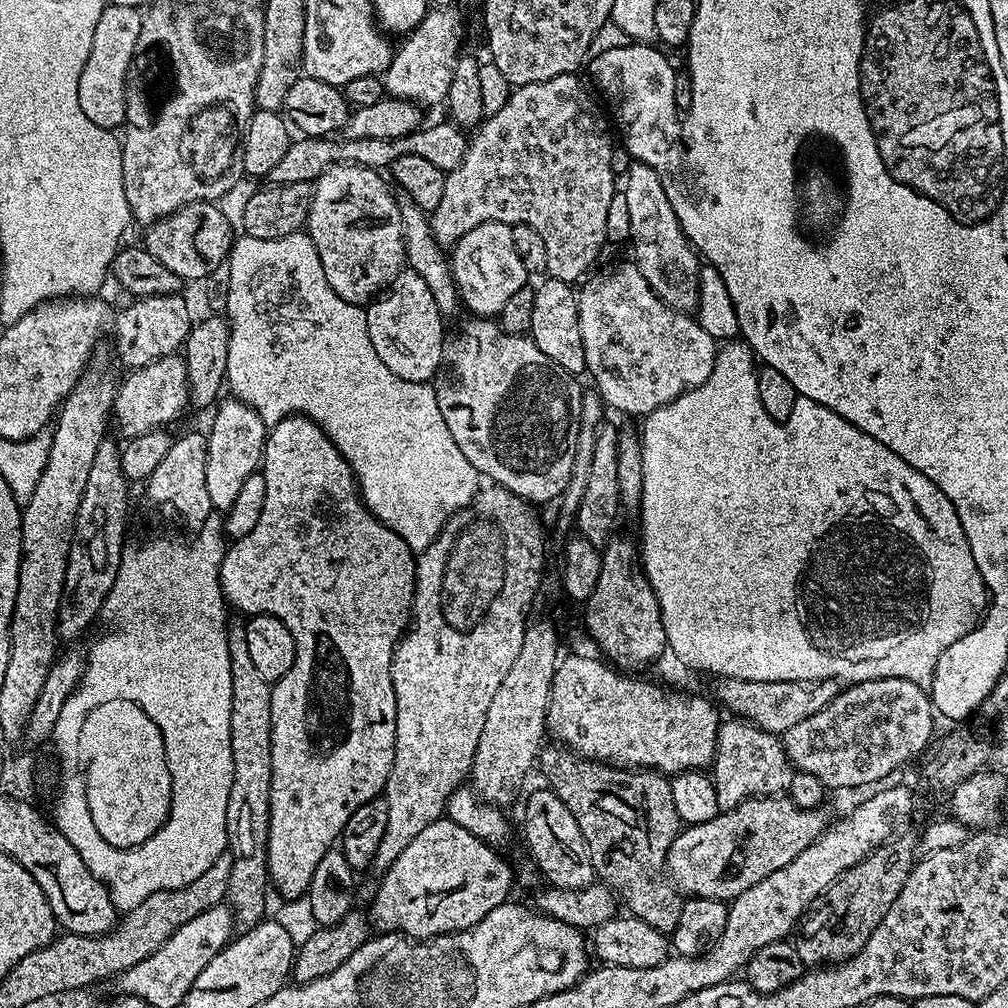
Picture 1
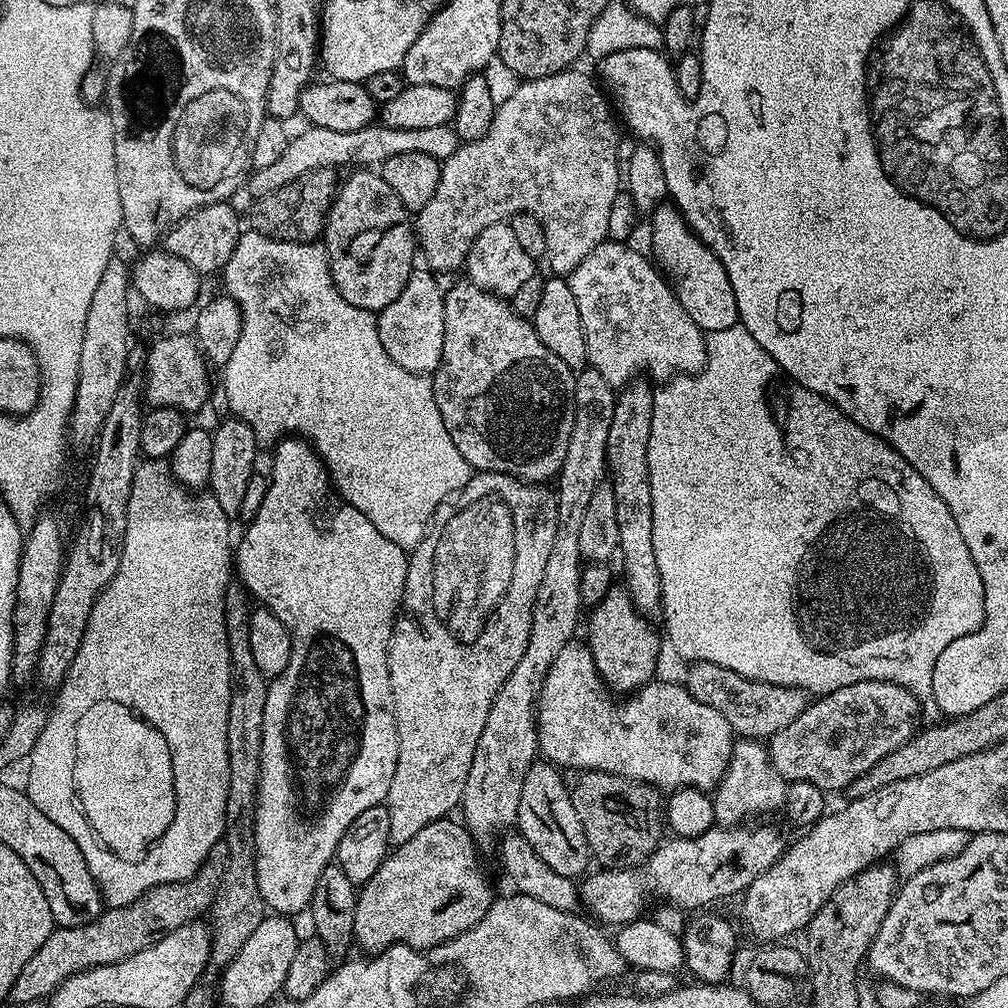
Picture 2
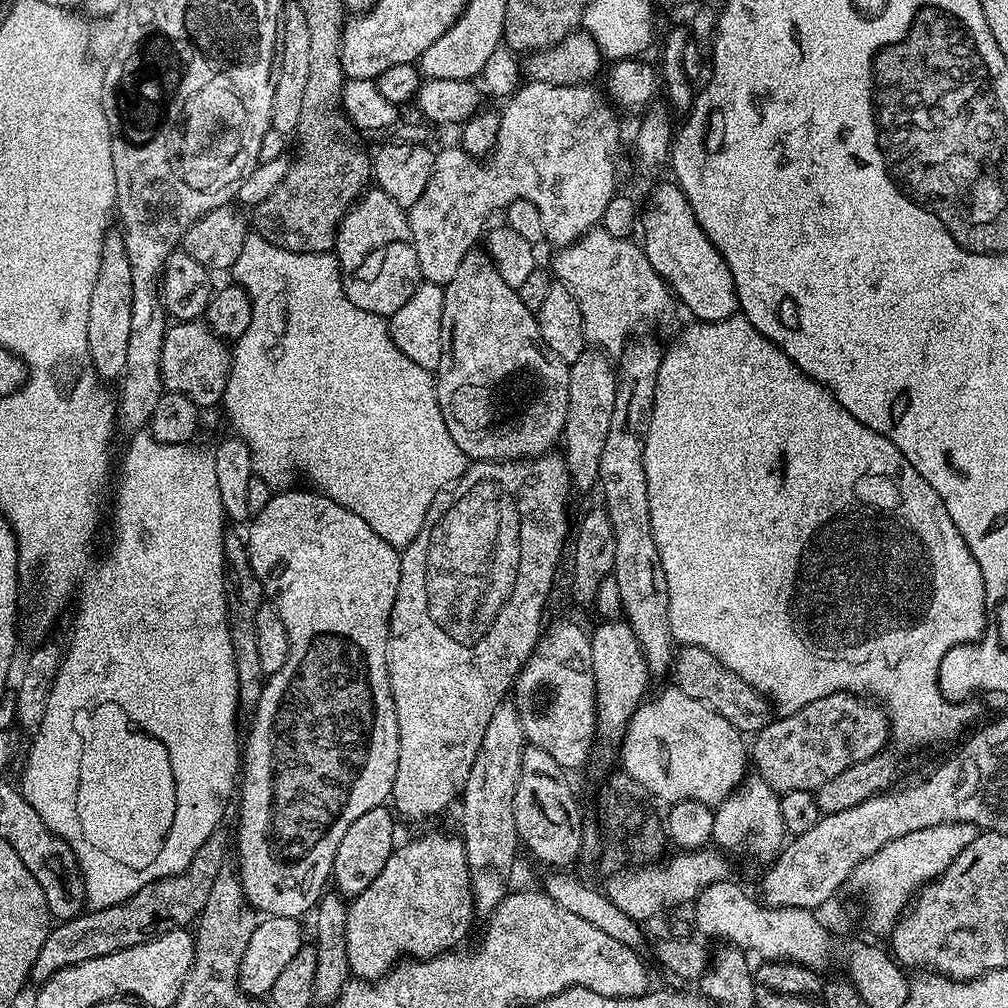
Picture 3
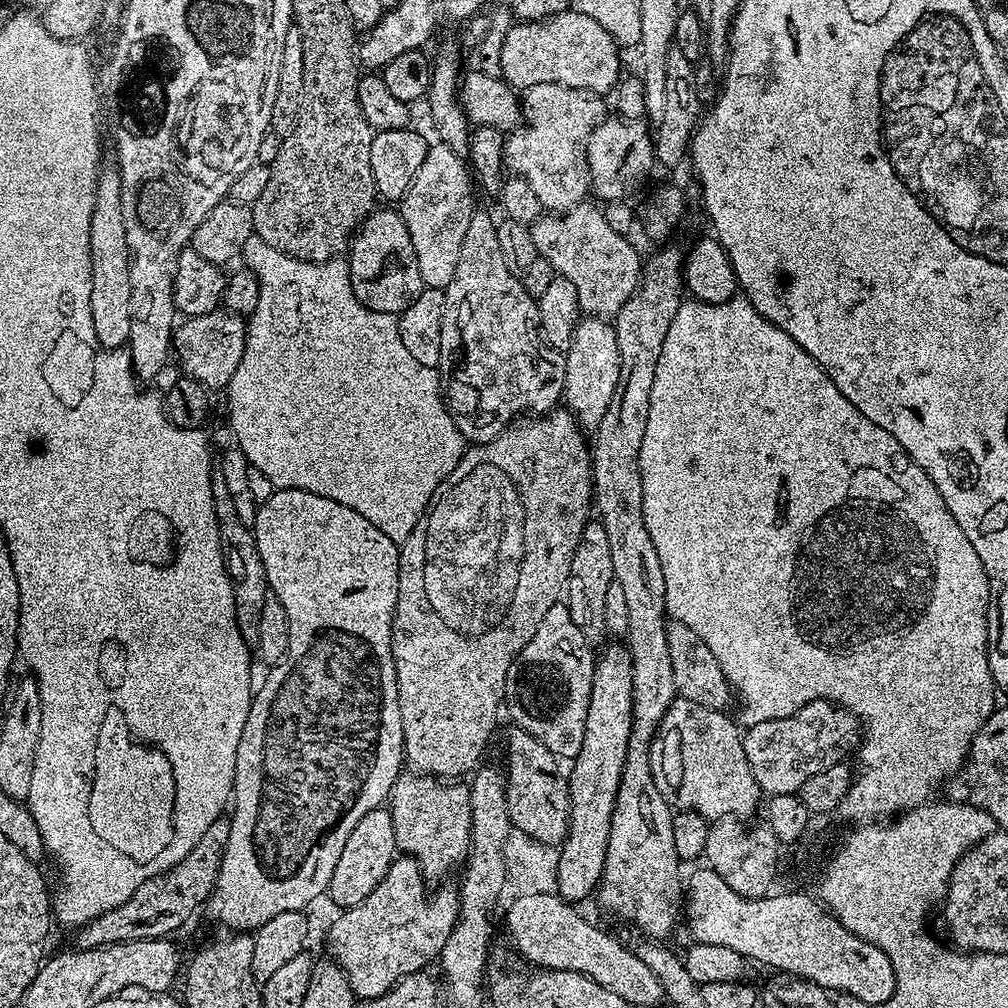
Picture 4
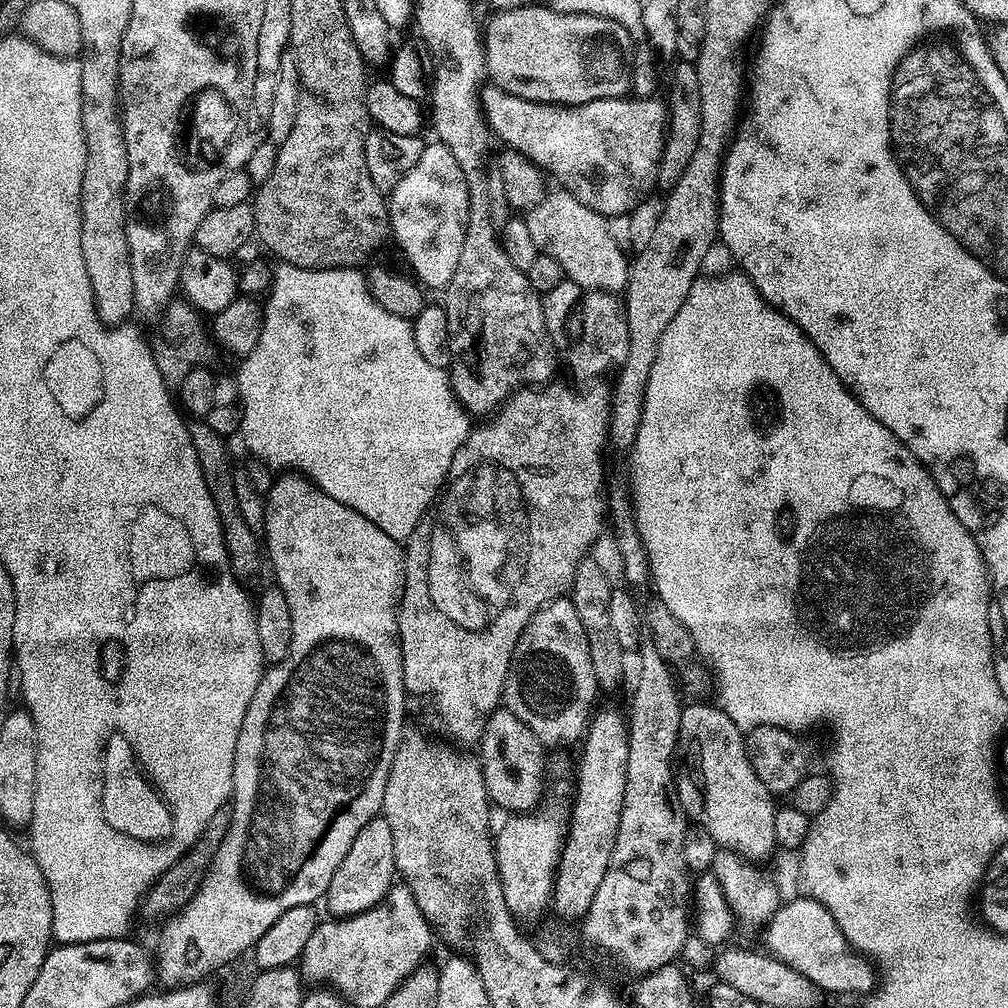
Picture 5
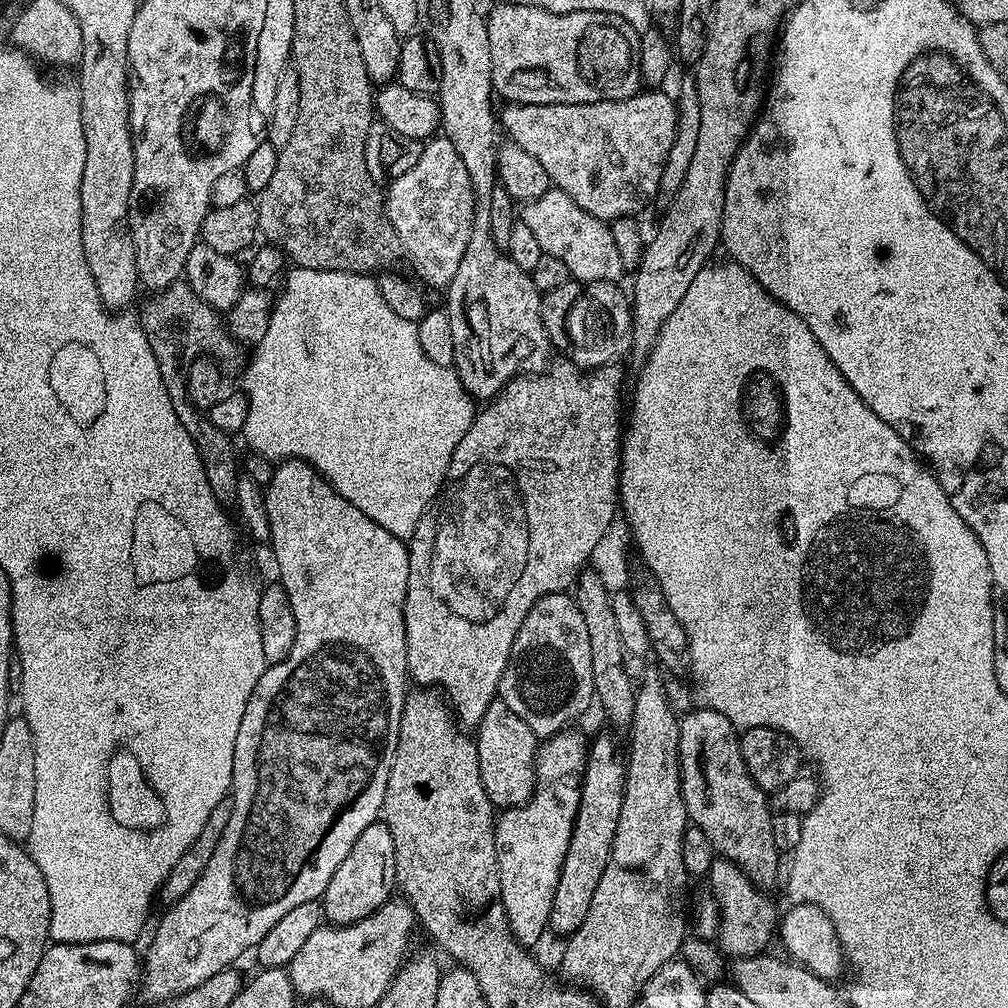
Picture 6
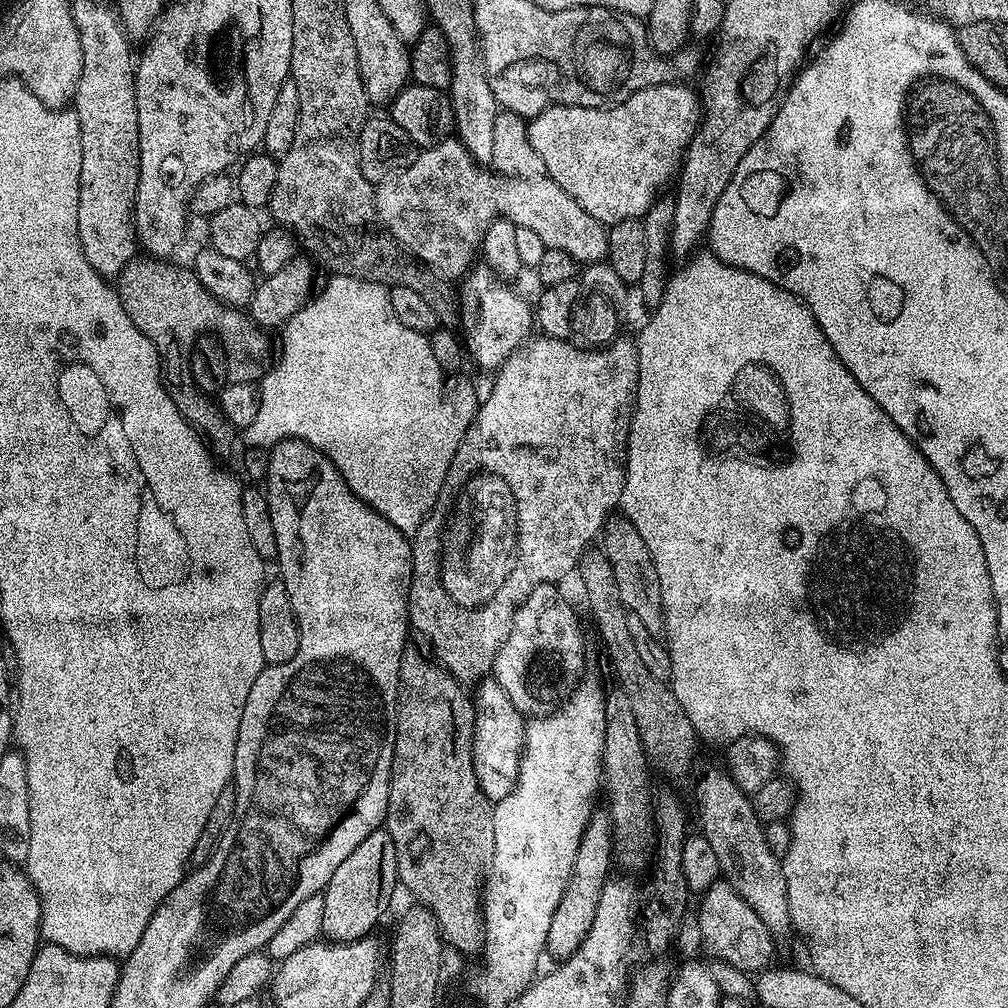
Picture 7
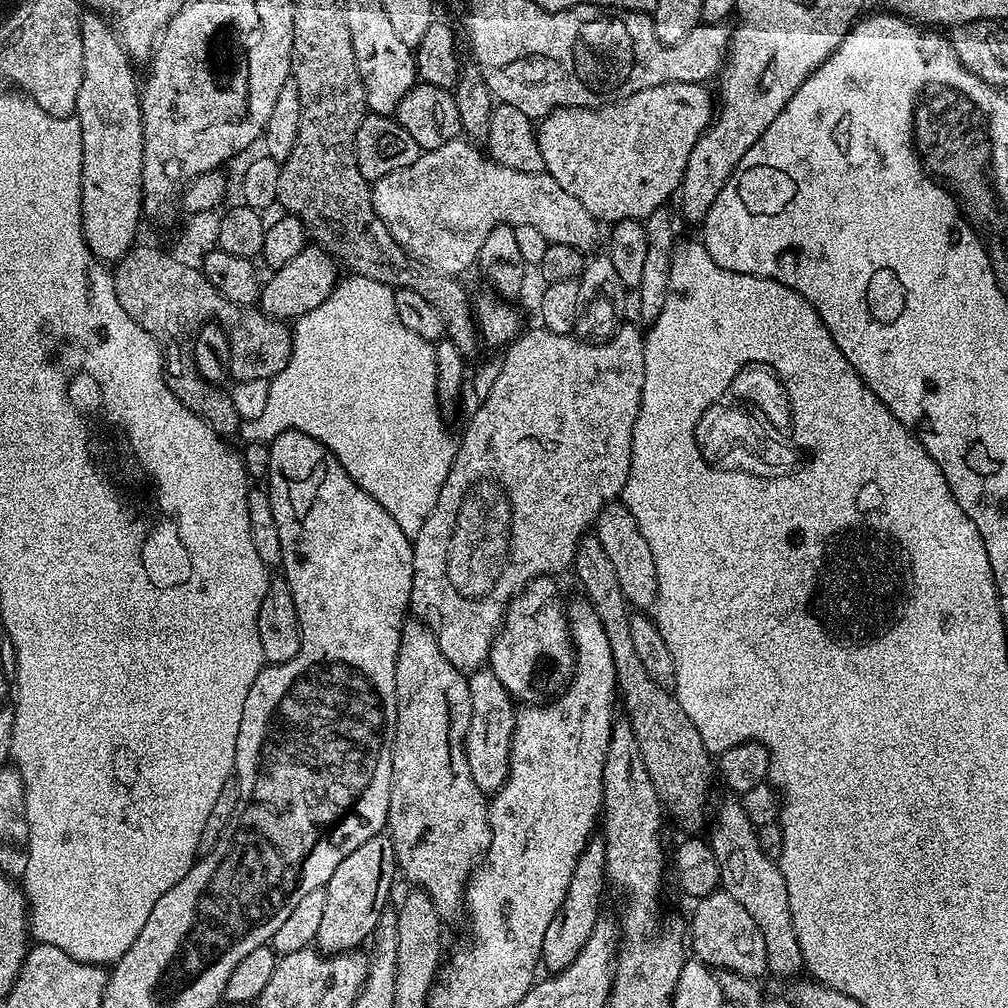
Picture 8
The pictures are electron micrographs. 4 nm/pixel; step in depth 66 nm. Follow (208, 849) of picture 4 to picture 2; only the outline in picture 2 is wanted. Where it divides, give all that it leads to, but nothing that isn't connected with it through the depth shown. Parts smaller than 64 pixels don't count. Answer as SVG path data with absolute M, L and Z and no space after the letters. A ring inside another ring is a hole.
M221 839L188 880L154 886L134 902L108 908L101 912L97 920L91 920L82 926L53 927L50 938L46 938L46 942L42 942L42 946L34 950L30 962L22 966L12 987L11 1003L26 1006L35 1000L43 1001L51 997L66 978L94 966L122 962L122 958L130 958L130 954L138 954L138 950L146 950L146 946L153 944L165 932L173 932L178 930L178 926L199 921L203 917L200 915L203 912L205 915L211 909L214 894L218 894L218 882L222 882L222 874L226 874L227 861L228 843Z

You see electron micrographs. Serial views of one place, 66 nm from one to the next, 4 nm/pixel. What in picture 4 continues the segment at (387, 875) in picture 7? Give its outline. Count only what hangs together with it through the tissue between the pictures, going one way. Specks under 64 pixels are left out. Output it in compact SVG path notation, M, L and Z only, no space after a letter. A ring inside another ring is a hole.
M384 806L370 810L370 814L366 814L362 822L354 826L354 830L350 830L350 838L346 838L346 846L338 857L338 866L334 866L334 874L328 883L327 899L332 899L340 910L358 906L370 898L370 890L374 890L374 886L386 878L386 870L390 870L397 856L391 811Z

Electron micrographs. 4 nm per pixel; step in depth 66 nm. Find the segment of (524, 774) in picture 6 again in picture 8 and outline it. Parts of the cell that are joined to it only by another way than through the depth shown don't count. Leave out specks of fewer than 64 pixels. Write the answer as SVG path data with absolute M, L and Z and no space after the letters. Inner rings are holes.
M491 667L476 669L468 676L470 690L470 726L464 739L466 762L470 766L470 774L474 774L474 782L486 794L499 792L508 780L508 763L512 761L512 735L516 729L516 713L512 695L498 682Z

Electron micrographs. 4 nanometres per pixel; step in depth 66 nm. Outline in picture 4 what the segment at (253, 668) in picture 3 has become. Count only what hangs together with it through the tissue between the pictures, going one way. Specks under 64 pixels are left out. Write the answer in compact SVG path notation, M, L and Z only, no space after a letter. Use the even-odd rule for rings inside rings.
M220 470L213 471L212 474L212 501L218 522L218 542L222 546L226 574L234 590L236 621L245 640L249 645L255 646L258 642L258 622L262 622L262 606L270 595L266 570L258 554L256 534L249 525L242 522L242 518L238 518L238 510L234 510L234 498L230 498L230 490L226 490L226 478Z

